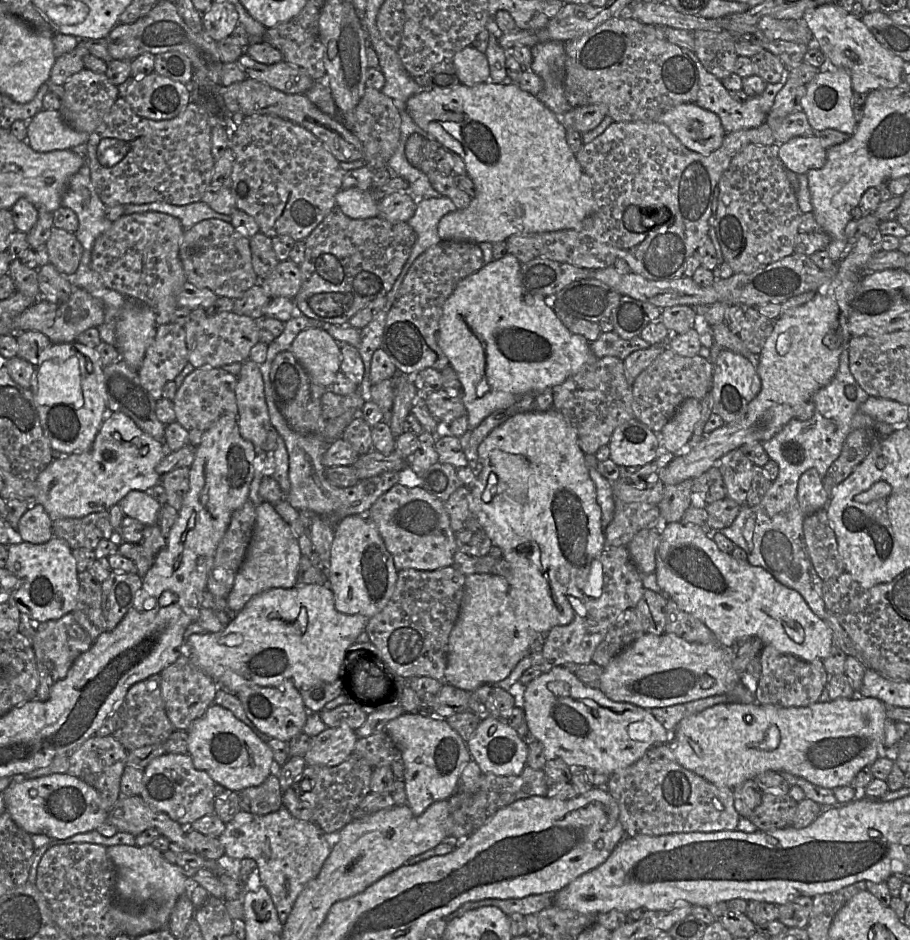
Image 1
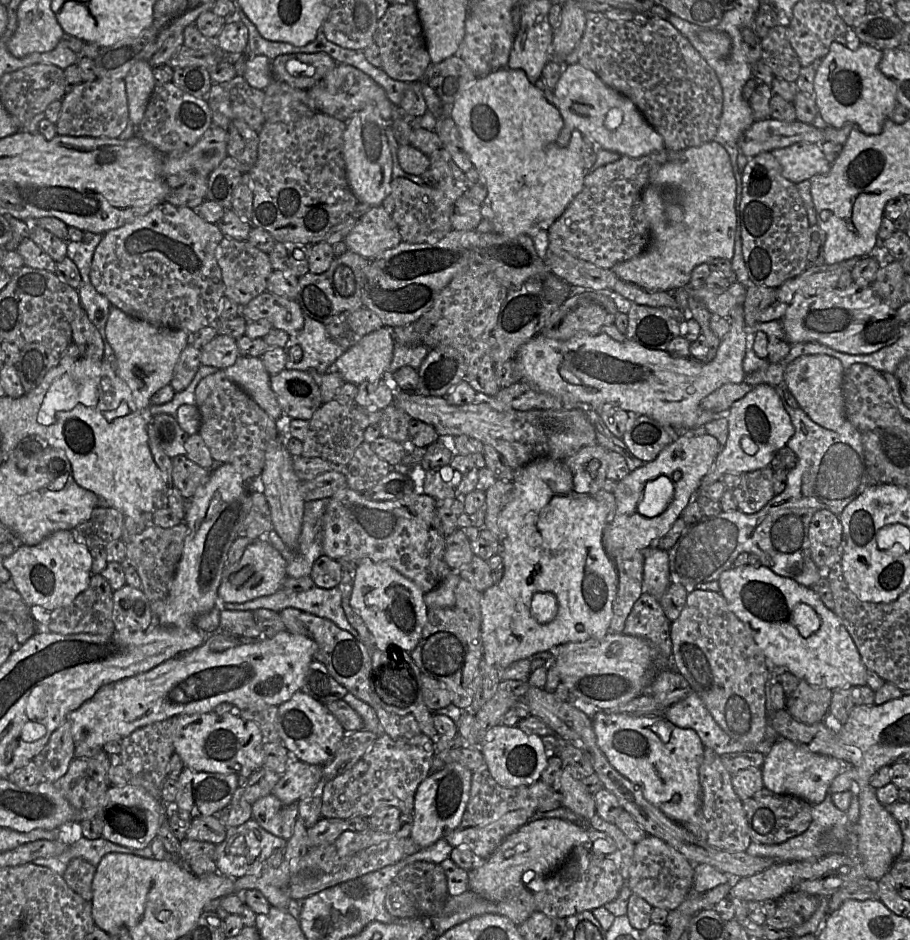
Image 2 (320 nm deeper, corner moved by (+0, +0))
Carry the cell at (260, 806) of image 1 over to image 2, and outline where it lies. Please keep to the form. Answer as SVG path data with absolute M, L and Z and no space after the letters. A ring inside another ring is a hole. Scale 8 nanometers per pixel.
M269 794L254 802L251 808L252 819L263 829L286 841L291 838L299 817L297 803L286 805Z

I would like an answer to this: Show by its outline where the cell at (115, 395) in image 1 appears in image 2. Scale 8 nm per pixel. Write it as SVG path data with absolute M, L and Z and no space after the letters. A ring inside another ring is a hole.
M165 413L152 415L147 432L149 439L169 458L185 455L185 442L189 435L180 427L175 417Z

